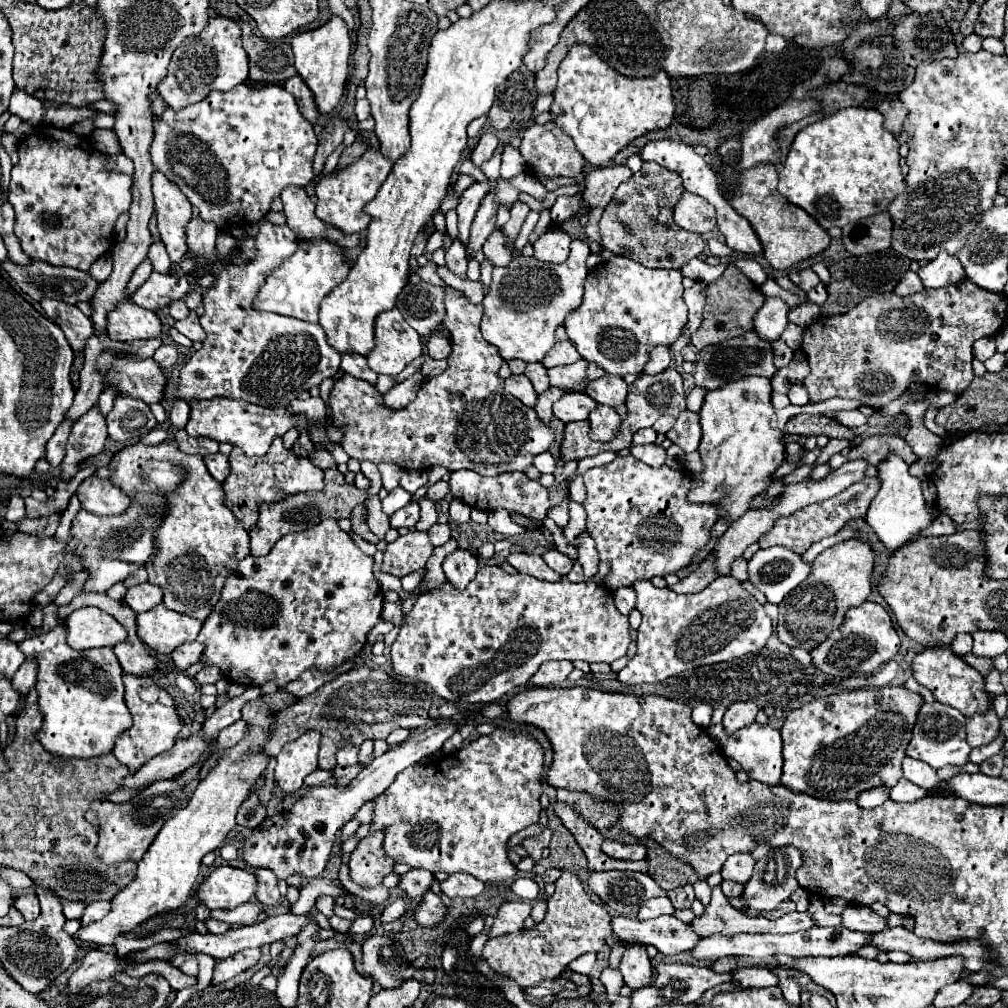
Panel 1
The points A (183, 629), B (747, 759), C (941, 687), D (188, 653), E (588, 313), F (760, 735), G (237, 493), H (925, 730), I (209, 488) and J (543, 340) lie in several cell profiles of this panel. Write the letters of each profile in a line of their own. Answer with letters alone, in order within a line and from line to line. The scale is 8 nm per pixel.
A
B F
C
D
E
G
H
I
J

